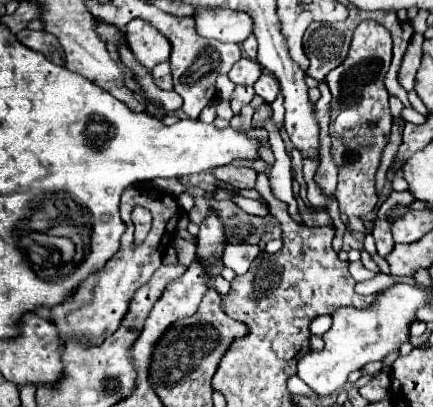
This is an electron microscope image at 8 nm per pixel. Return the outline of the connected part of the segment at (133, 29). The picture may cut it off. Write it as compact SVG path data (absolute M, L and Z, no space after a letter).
M132 19L126 25L126 41L134 57L146 69L152 69L156 63L168 61L170 57L170 41L156 27L142 19Z

